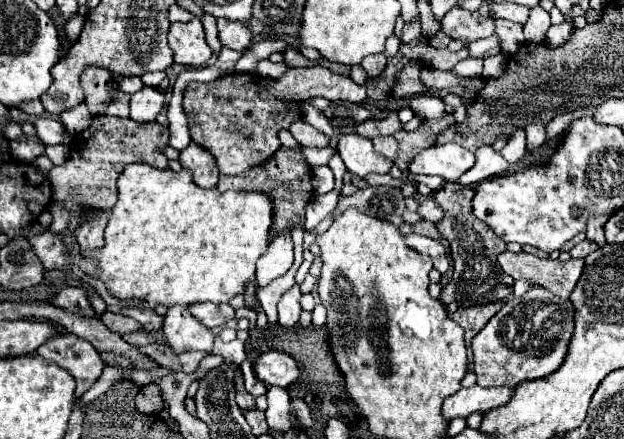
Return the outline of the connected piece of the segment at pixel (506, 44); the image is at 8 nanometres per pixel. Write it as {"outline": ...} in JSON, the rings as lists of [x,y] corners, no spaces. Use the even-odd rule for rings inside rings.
{"outline":[[[495,20],[495,36],[501,42],[501,52],[507,56],[513,56],[513,52],[525,42],[523,26],[509,20]]]}

